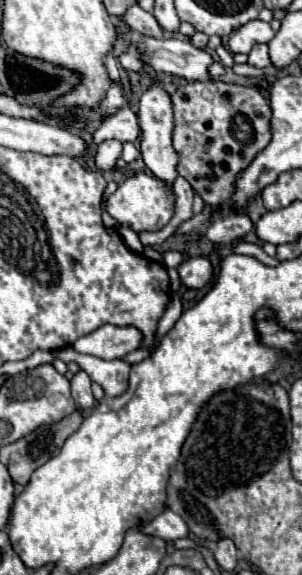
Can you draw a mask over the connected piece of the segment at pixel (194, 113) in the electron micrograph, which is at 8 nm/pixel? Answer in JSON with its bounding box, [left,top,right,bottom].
[171,82,271,204]

